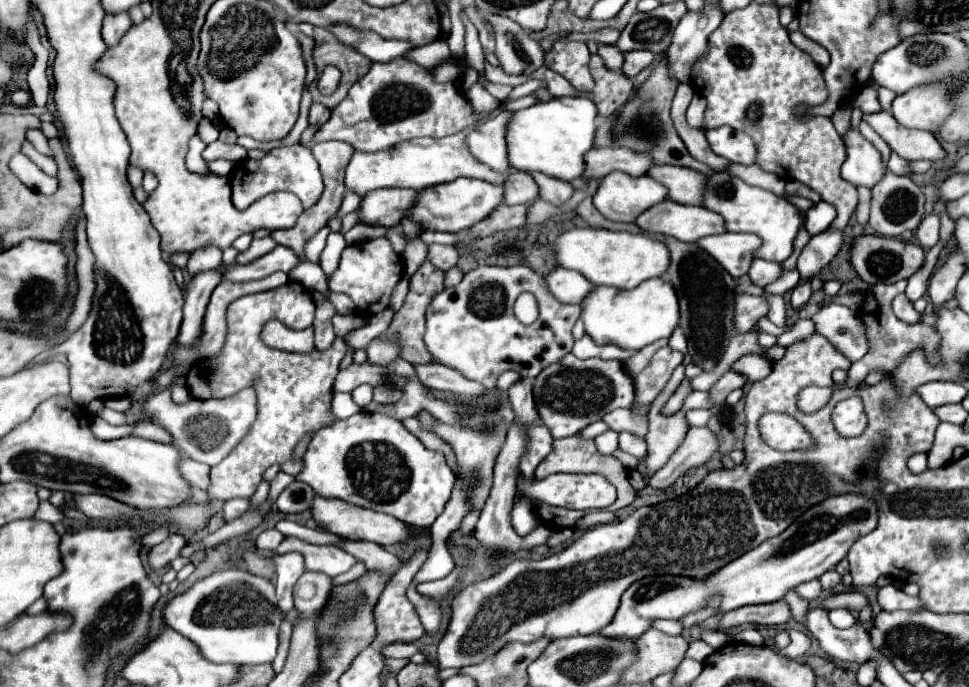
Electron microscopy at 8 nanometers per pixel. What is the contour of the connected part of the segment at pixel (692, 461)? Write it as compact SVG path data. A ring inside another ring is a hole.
M689 428L685 442L677 448L677 452L669 458L669 462L657 470L657 474L651 478L651 486L655 490L669 488L681 472L687 472L693 466L703 466L719 452L719 438L715 432L705 428Z

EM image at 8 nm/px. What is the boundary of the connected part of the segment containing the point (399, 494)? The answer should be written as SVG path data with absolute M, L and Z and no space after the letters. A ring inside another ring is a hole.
M359 412L317 430L303 456L303 470L295 480L309 484L319 496L341 498L361 508L385 512L417 528L435 522L455 484L455 476L441 452L425 448L399 420L371 412Z

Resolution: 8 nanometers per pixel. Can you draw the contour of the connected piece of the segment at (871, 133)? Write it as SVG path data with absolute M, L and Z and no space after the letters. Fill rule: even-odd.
M861 122L861 128L859 128L859 132L881 152L881 158L883 158L883 164L887 164L889 162L889 154L891 154L891 150L889 150L889 146L875 134L875 130L871 130L869 128L869 124L865 124L865 122Z

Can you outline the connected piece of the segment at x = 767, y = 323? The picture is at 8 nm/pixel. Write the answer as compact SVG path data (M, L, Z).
M761 318L759 320L759 332L769 332L769 334L773 334L773 336L781 336L783 332L790 331L792 326L785 326L785 328L779 328L779 326L775 326L769 318Z

